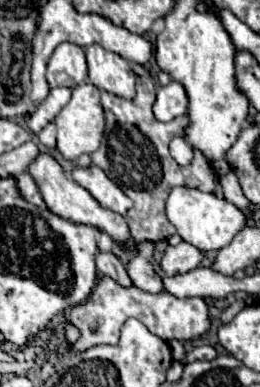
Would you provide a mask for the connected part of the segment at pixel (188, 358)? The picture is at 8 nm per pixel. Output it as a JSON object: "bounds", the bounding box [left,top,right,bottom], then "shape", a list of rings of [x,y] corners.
{"bounds":[180,346,216,364],"shape":[[[196,346],[190,352],[186,352],[186,356],[180,360],[180,364],[192,364],[196,360],[212,360],[216,356],[216,350],[212,346]]]}

